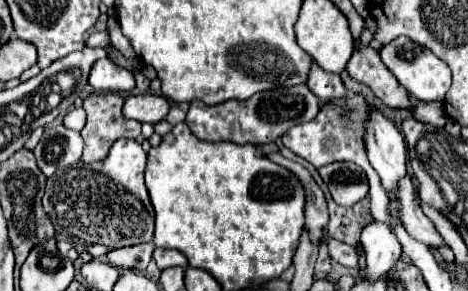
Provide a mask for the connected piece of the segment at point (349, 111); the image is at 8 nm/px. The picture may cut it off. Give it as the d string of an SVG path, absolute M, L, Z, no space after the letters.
M353 93L343 101L335 101L335 103L327 103L319 115L303 125L293 125L283 137L283 145L293 151L295 155L303 157L305 161L309 161L313 167L323 167L327 163L335 163L335 161L353 161L359 163L363 167L363 171L369 177L369 201L371 201L371 215L379 221L387 221L387 225L391 225L391 217L389 217L389 197L387 193L381 189L381 181L379 175L375 173L375 169L371 167L369 159L367 159L367 151L363 145L363 119L367 119L367 101L361 93Z

